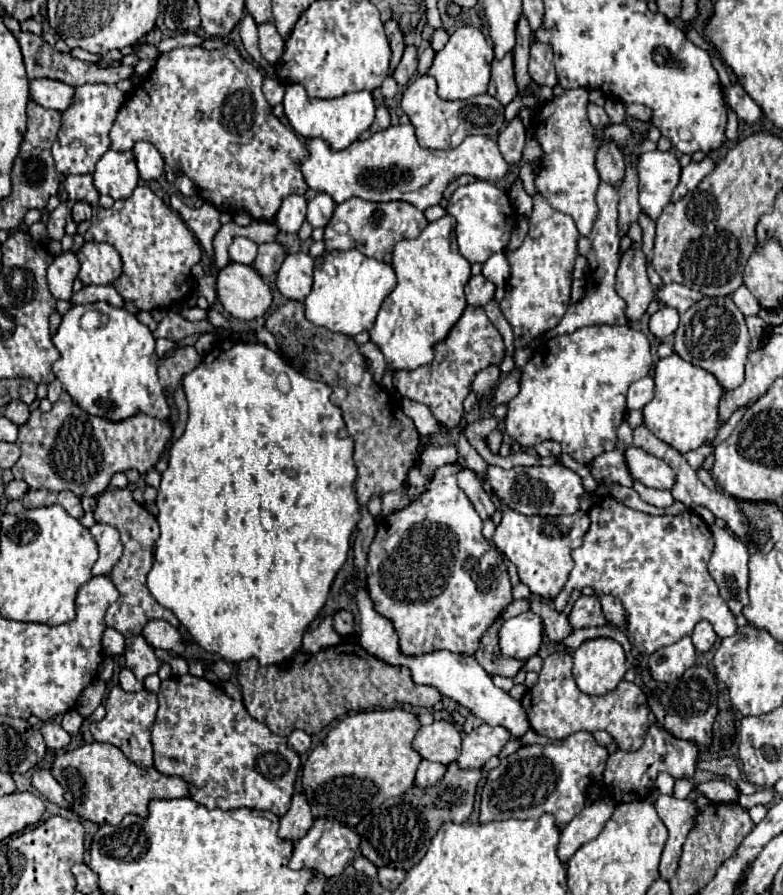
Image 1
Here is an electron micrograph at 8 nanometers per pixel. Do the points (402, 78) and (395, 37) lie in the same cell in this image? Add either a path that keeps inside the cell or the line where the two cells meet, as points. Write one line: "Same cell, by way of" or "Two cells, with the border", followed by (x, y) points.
Two cells, with the border (392, 76), (393, 72), (396, 70), (396, 67), (398, 67), (398, 65), (400, 64), (400, 61), (402, 60), (404, 51), (406, 50), (407, 46)

